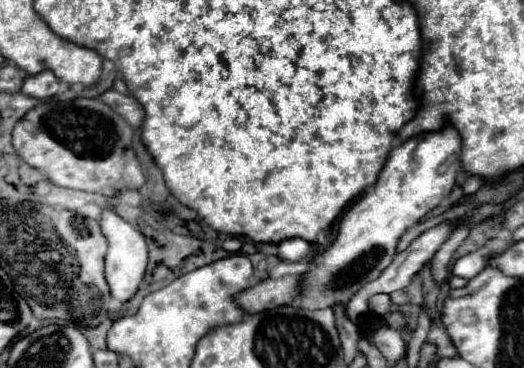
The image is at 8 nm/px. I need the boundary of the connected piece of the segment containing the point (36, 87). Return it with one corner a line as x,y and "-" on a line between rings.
49,70
45,72
39,72
35,76
29,76
21,88
21,92
25,96
31,96
31,98
51,98
59,92
59,80
55,78
55,74
51,74

